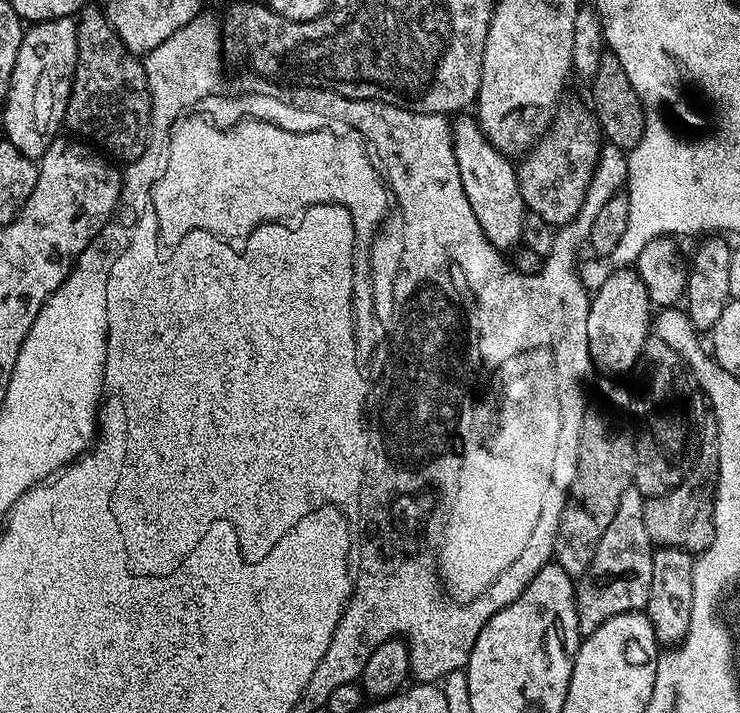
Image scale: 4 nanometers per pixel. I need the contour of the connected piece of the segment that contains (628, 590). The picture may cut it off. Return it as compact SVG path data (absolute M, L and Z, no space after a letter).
M635 486L618 498L618 511L606 526L598 550L594 550L594 562L579 577L576 589L576 613L581 637L589 636L602 622L618 614L647 609L652 577L652 553L654 545L646 530L644 513L645 496Z

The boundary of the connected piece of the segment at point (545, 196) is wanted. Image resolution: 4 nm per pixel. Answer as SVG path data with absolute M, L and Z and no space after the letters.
M557 115L552 121L550 135L518 168L525 209L540 215L551 226L567 225L576 219L596 165L602 136L597 121L588 116Z

